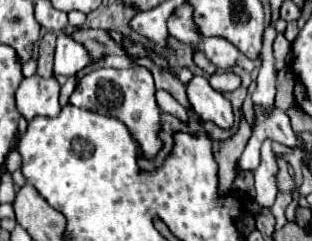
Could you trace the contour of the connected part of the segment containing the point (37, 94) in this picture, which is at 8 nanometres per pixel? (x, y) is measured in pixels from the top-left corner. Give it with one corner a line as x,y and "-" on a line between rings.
31,76
23,78
17,88
17,110
31,122
35,116
57,116
59,114
59,84
55,78

